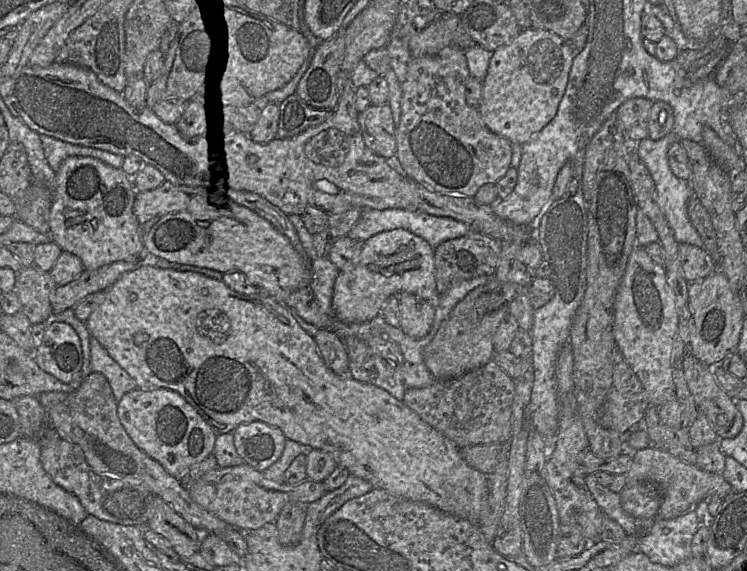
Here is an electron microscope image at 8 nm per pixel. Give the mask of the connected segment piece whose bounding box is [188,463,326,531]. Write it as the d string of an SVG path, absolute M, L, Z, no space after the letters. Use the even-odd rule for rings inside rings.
M246 463L220 468L205 473L189 488L191 498L202 508L241 531L258 529L274 522L284 506L291 502L309 504L325 493L323 482L306 479L296 485L279 484L267 479L262 472Z

